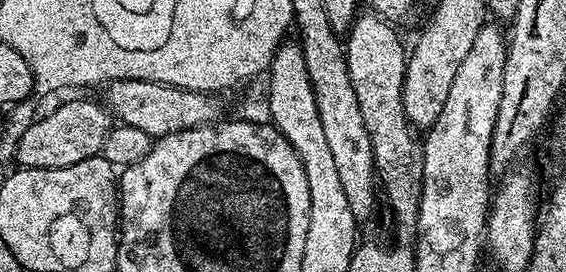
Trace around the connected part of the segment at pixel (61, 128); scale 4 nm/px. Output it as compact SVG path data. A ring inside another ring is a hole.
M66 101L42 118L31 120L28 131L20 135L16 161L27 169L72 167L101 154L102 144L112 128L112 117L105 104L94 101Z

